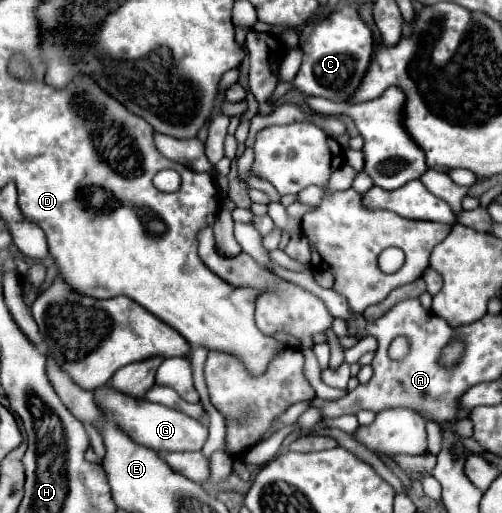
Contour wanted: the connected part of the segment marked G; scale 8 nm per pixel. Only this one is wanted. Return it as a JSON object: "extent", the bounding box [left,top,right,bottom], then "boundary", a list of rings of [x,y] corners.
{"extent":[94,387,208,453],"boundary":[[[100,387],[94,391],[96,401],[100,403],[104,415],[120,425],[122,431],[128,431],[128,435],[148,449],[160,451],[160,453],[172,453],[172,451],[200,451],[208,439],[208,427],[204,427],[200,421],[176,411],[168,409],[158,403],[150,403],[146,399],[130,399],[128,395],[116,393],[110,387]]]}

